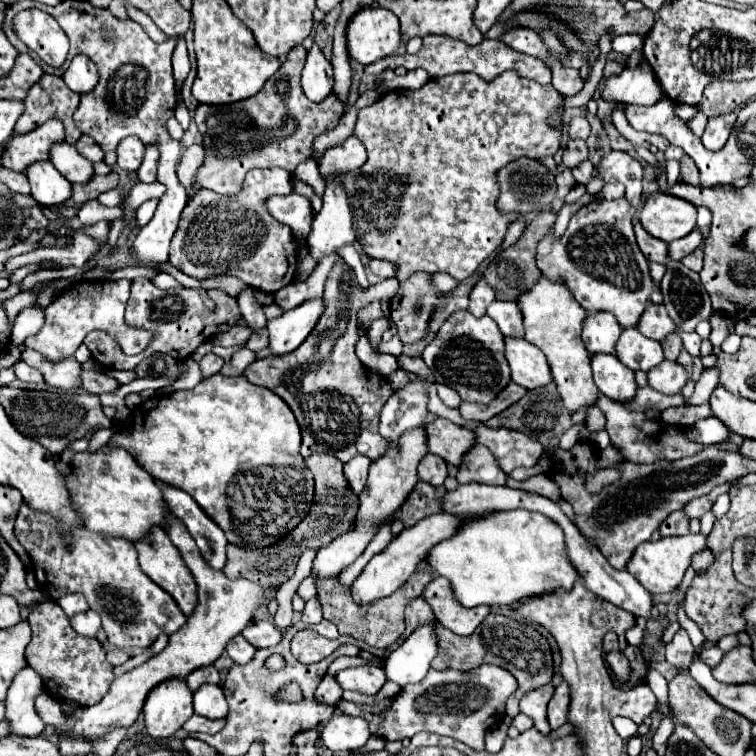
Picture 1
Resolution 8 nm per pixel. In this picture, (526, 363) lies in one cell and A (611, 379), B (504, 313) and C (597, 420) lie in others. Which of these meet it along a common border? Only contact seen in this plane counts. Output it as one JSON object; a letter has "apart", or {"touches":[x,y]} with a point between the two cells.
{"A":"apart","B":{"touches":[514,336]},"C":"apart"}

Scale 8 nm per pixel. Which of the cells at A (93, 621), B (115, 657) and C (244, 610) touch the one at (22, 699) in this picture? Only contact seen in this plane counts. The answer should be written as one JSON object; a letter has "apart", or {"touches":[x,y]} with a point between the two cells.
{"A":"apart","B":"apart","C":{"touches":[36,711]}}

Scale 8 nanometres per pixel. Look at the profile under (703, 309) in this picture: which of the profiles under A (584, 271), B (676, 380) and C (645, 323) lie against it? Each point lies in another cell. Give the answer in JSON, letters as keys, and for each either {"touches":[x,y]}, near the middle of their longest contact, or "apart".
{"A":{"touches":[661,292]},"B":"apart","C":{"touches":[669,314]}}

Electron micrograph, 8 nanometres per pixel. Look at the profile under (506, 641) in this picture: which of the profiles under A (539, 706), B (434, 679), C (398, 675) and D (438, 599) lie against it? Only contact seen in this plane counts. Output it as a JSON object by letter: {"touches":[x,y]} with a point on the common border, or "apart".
{"A":{"touches":[530,691]},"B":{"touches":[482,665]},"C":{"touches":[436,641]},"D":{"touches":[458,633]}}

